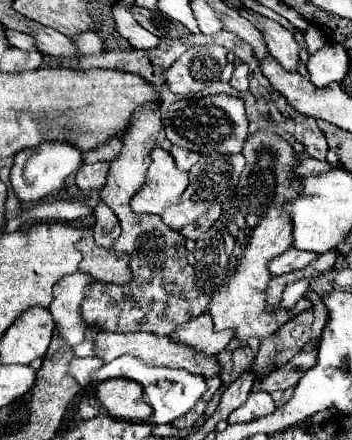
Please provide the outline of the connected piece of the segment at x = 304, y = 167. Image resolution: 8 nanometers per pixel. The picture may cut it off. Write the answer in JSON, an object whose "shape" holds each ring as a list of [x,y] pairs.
{"shape":[[[305,157],[299,161],[299,165],[295,167],[295,173],[301,177],[309,177],[309,175],[319,175],[319,173],[327,173],[331,171],[333,165],[329,161],[319,161],[319,159],[311,159]]]}

